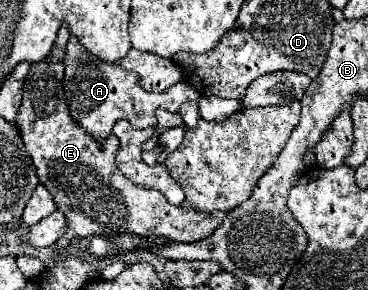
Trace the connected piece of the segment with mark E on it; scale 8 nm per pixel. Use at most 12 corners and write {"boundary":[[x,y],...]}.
{"boundary":[[63,22],[31,64],[17,128],[65,236],[199,242],[225,212],[173,206],[115,166],[63,92]]}

